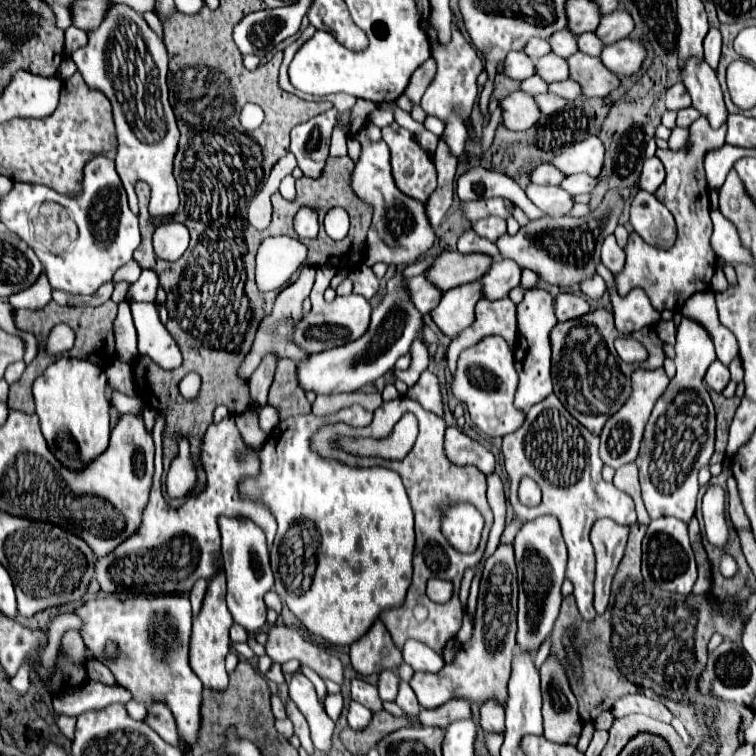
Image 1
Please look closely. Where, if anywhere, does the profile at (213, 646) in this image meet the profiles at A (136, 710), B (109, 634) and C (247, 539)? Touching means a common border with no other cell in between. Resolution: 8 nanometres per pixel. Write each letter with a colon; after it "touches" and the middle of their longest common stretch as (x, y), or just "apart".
A: apart
B: touches (188, 656)
C: touches (225, 598)

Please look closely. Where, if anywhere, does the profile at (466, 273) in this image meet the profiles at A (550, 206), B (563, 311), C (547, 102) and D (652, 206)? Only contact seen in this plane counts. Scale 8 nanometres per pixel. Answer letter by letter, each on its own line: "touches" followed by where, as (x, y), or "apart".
A: apart
B: apart
C: apart
D: apart

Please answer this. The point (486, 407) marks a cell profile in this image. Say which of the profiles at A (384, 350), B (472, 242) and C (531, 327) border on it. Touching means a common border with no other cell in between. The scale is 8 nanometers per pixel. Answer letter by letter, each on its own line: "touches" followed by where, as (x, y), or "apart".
A: apart
B: apart
C: touches (517, 384)

